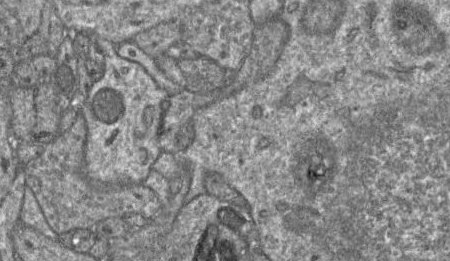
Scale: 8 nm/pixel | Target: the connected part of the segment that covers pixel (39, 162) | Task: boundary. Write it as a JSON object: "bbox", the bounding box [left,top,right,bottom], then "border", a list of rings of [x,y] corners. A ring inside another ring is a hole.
{"bbox":[23,111,163,234],"border":[[[78,111],[73,125],[65,132],[46,144],[43,153],[36,159],[31,160],[23,166],[26,184],[32,189],[34,195],[43,211],[49,226],[58,234],[75,229],[93,230],[95,225],[107,218],[125,218],[129,214],[140,214],[147,220],[153,219],[163,208],[156,193],[141,184],[94,184],[84,172],[84,151],[87,137],[86,122]]]}

